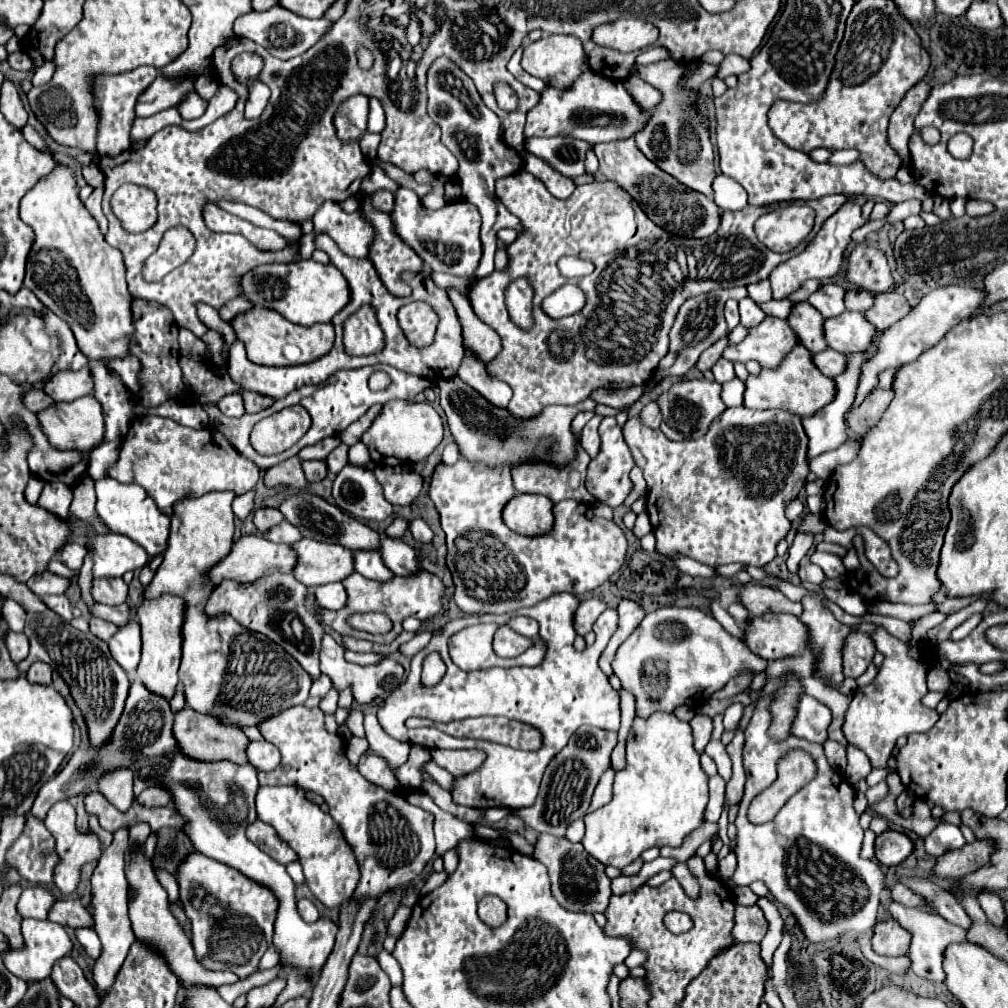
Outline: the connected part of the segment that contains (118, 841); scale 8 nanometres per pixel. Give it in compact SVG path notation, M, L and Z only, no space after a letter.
M127 829L115 831L113 843L99 857L99 863L91 877L91 895L93 895L91 909L93 909L93 919L95 919L95 931L103 945L103 953L97 959L95 969L93 969L93 979L95 979L99 991L107 991L107 987L111 987L111 983L115 983L115 975L119 973L119 967L123 965L127 949L135 941L129 913L127 913L127 887L129 885L127 885L125 871L123 871L123 867L125 867L123 855L127 849L129 849L129 831Z

